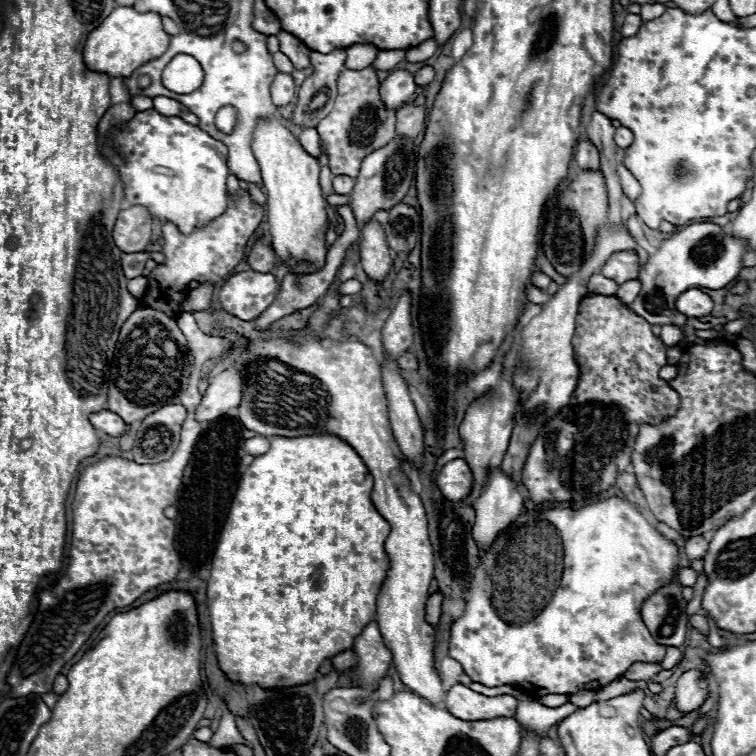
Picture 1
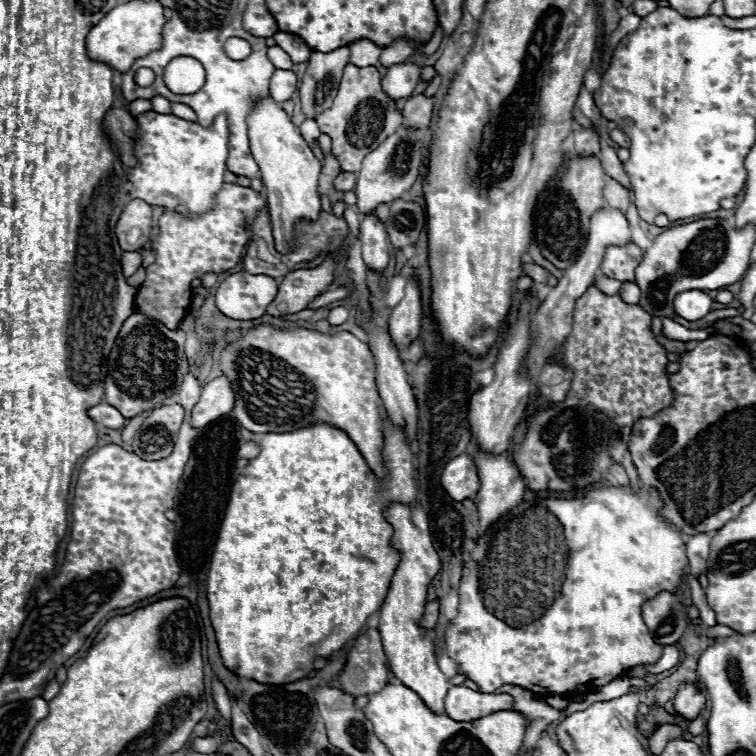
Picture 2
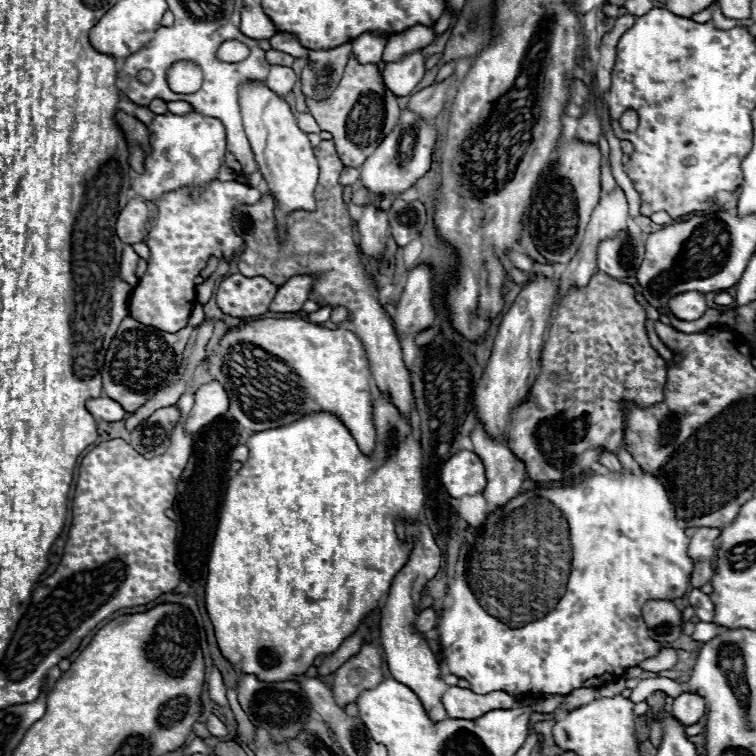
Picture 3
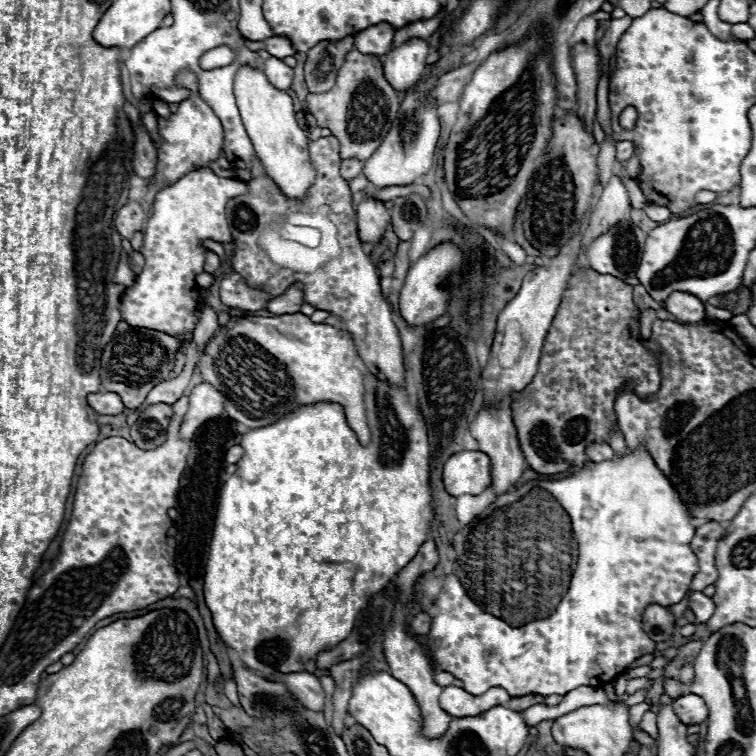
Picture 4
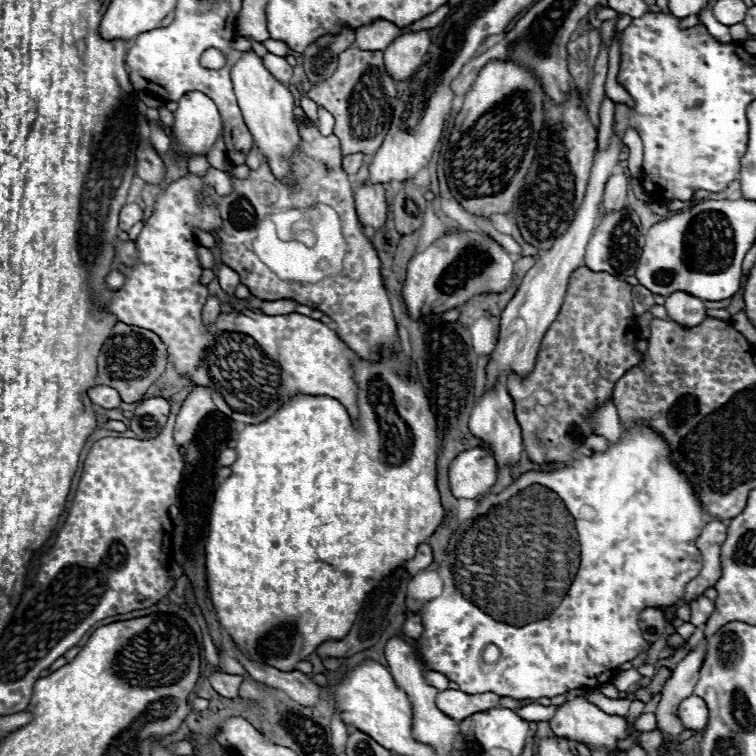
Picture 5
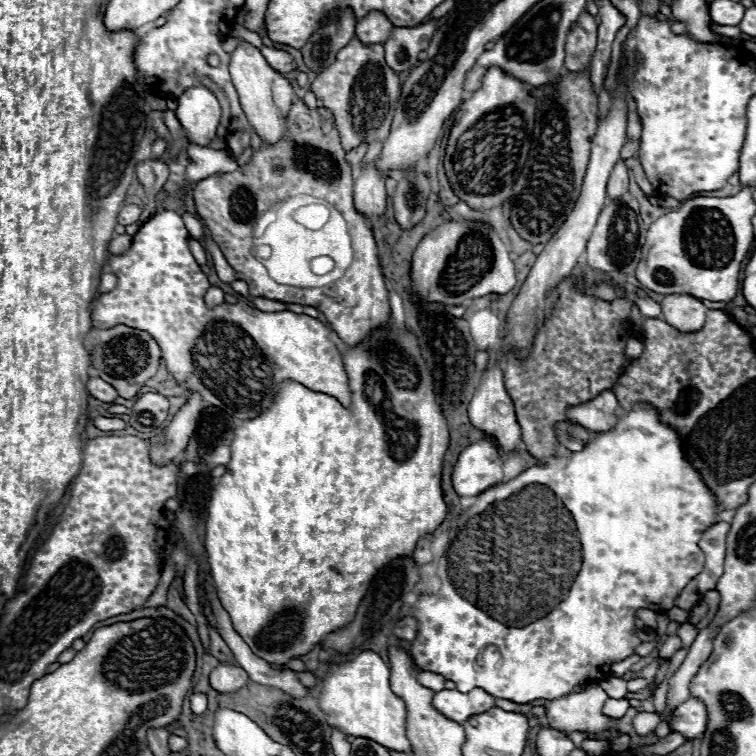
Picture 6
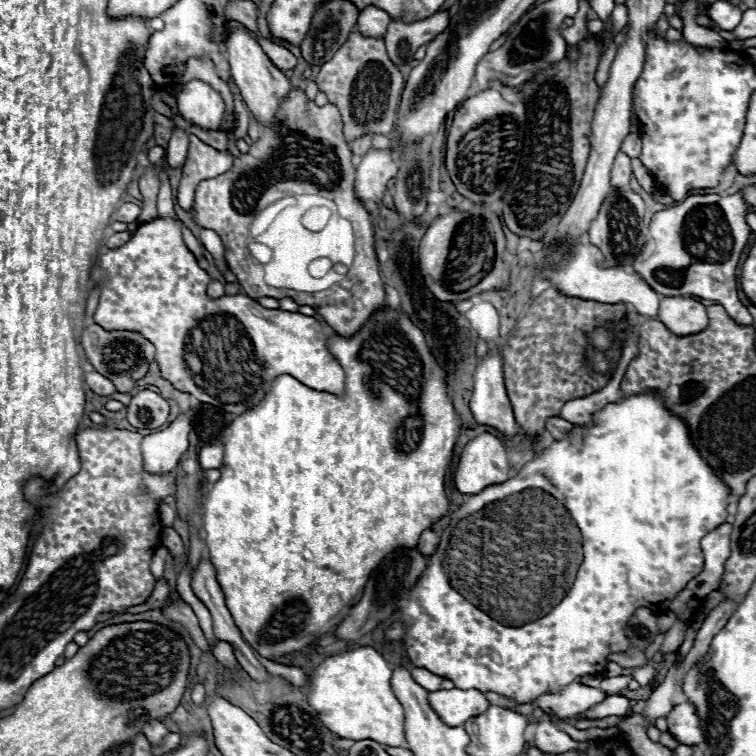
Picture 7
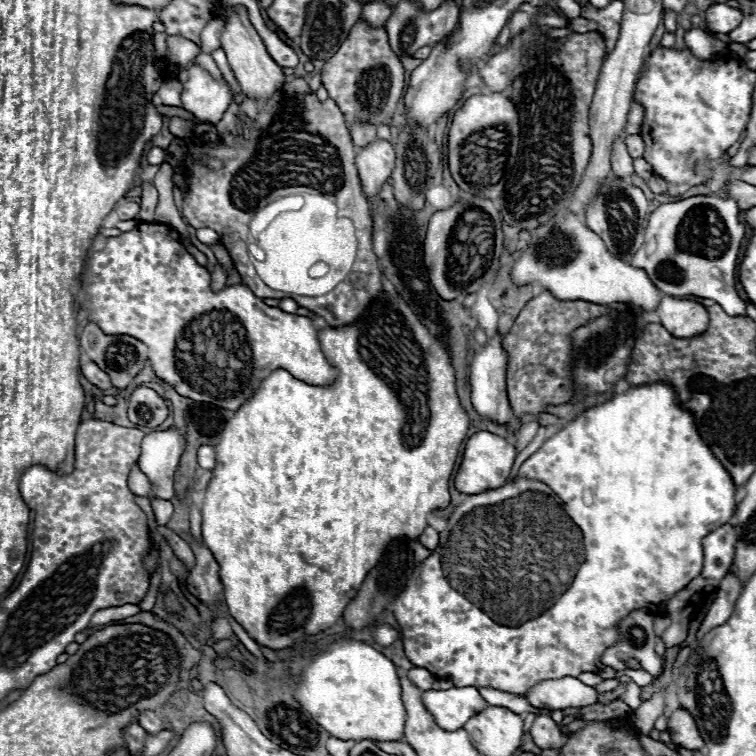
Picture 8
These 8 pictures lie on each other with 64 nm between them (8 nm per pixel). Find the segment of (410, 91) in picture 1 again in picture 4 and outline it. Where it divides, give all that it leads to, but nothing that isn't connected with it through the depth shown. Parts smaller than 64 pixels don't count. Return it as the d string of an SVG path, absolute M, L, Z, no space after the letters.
M412 40L408 44L402 44L396 50L390 50L384 60L384 76L388 84L396 92L406 92L416 84L426 68L426 56L428 56L428 42L426 40Z

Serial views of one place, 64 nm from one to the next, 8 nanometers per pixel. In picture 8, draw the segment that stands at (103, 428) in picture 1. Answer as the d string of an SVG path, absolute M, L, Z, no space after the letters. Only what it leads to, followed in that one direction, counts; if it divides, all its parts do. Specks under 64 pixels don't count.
M86 362L82 366L82 374L86 376L86 380L94 386L98 386L100 390L108 390L112 388L112 382L110 382L110 376L106 372L102 372L94 362Z

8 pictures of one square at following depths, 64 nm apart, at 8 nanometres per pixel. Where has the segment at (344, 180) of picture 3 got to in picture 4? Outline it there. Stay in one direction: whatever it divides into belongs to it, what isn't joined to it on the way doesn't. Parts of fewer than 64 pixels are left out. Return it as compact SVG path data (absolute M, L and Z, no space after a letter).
M342 160L342 178L344 180L350 182L360 172L362 172L362 162L358 162L358 160Z

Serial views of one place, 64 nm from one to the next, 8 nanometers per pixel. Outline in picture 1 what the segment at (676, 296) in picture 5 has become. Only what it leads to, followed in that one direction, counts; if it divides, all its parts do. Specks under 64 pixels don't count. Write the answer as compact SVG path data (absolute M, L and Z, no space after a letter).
M690 288L678 296L676 308L686 316L708 316L712 312L712 298L698 288Z

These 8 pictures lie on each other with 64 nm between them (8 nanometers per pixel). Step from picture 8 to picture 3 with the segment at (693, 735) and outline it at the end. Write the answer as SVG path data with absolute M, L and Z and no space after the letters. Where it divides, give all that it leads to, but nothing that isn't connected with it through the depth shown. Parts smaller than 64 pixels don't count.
M684 692L678 698L674 698L672 704L672 716L676 716L684 726L696 724L706 712L704 698L694 692Z

